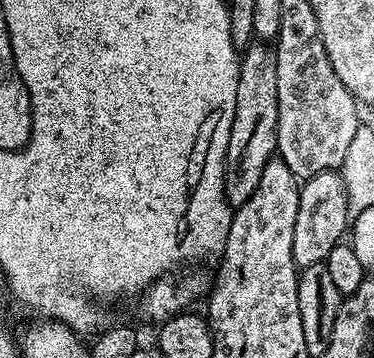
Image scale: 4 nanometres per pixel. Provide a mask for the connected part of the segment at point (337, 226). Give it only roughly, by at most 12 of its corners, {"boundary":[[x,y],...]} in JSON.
{"boundary":[[324,171],[300,184],[293,260],[324,263],[346,238],[345,180]]}

